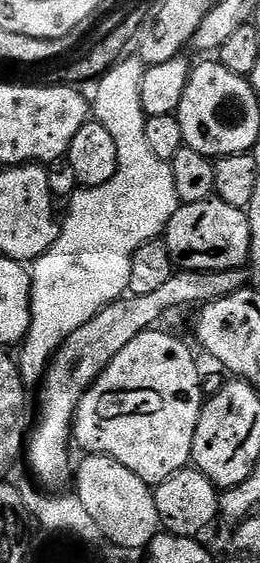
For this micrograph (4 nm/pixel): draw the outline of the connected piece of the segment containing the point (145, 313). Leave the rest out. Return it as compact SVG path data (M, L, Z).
M176 269L161 288L144 294L131 294L111 302L97 316L93 316L77 332L73 332L61 344L61 348L51 358L47 371L43 373L43 381L38 387L39 419L35 422L35 431L30 431L29 441L25 446L25 458L31 465L30 473L40 483L59 482L67 474L67 465L71 462L71 454L67 451L73 442L73 423L79 402L87 389L105 372L105 368L143 330L152 329L155 322L166 310L175 310L178 306L206 304L224 298L234 290L244 289L242 269L225 270L214 276L205 276L201 270Z

